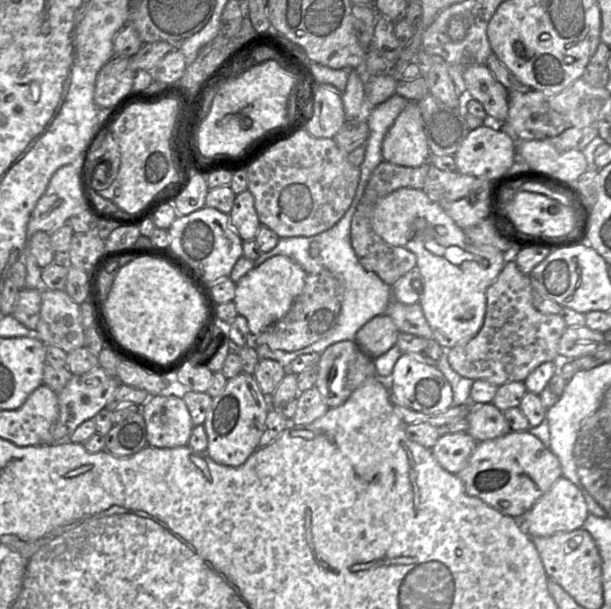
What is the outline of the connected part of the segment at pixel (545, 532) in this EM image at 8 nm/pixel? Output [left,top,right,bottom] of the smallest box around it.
[519,476,588,537]

